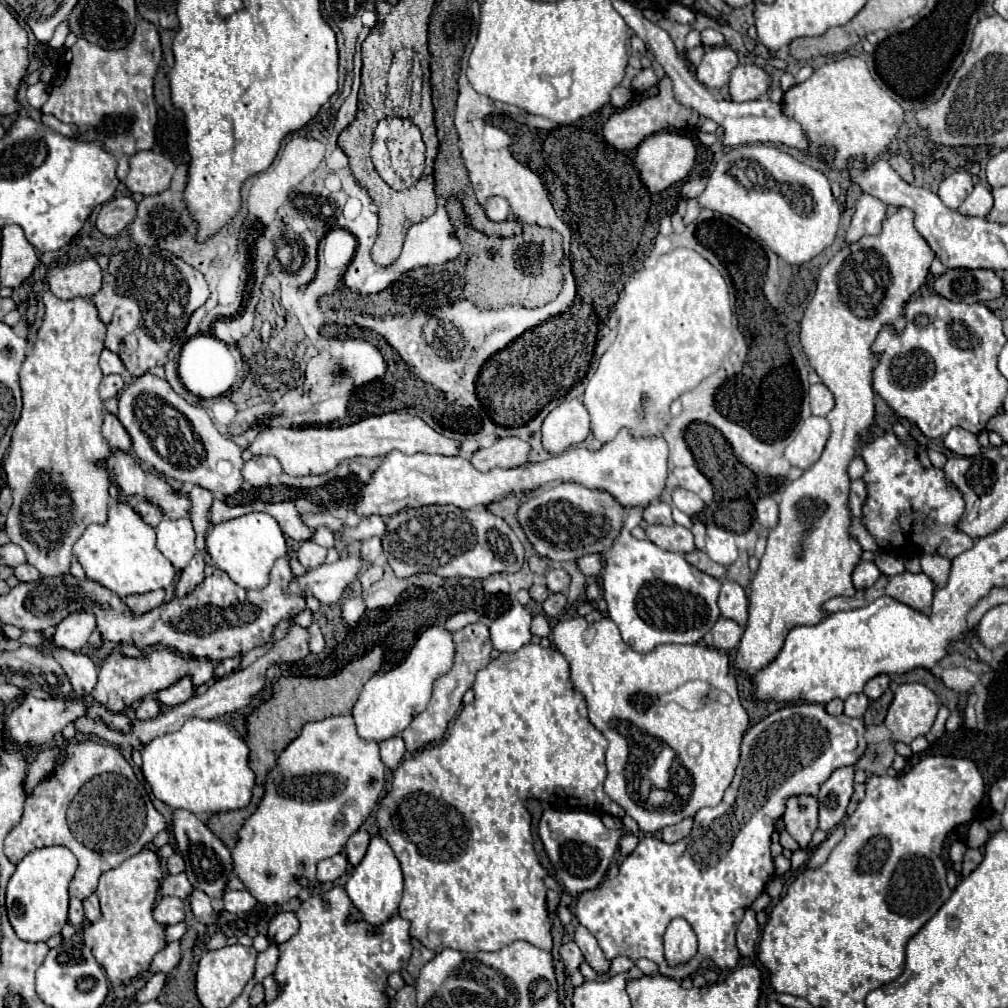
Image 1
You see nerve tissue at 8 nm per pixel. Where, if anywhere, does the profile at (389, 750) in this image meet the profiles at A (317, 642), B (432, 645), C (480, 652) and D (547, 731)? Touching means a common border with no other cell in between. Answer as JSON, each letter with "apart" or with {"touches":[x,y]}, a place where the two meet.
{"A":"apart","B":{"touches":[389,737]},"C":{"touches":[404,744]},"D":{"touches":[400,763]}}

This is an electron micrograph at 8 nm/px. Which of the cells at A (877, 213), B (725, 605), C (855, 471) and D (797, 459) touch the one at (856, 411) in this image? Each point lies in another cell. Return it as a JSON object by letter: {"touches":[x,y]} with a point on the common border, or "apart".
{"A":{"touches":[869,234]},"B":{"touches":[747,608]},"C":{"touches":[847,467]},"D":{"touches":[825,443]}}

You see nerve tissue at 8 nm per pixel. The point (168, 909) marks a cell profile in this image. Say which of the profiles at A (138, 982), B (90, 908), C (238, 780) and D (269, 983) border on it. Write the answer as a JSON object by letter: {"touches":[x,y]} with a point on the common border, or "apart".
{"A":{"touches":[153,914]},"B":"apart","C":"apart","D":"apart"}

